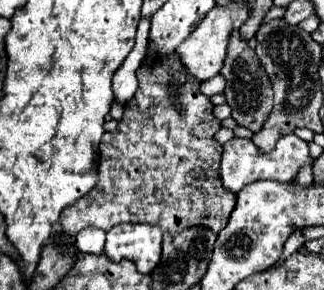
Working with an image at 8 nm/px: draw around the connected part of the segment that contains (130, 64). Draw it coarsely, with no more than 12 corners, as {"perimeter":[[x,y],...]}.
{"perimeter":[[141,18],[137,44],[113,76],[115,102],[125,104],[137,88],[135,72],[145,56],[149,20]]}

